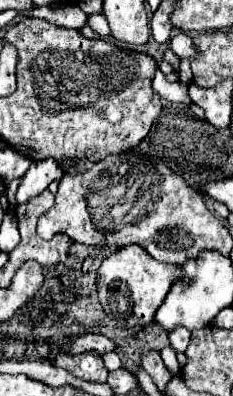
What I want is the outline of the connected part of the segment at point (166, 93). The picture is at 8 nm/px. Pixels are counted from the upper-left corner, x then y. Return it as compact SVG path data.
M156 71L156 75L154 75L154 91L160 97L168 99L170 103L186 103L186 105L192 103L190 97L188 97L188 85L182 83L182 81L168 83L162 71Z

